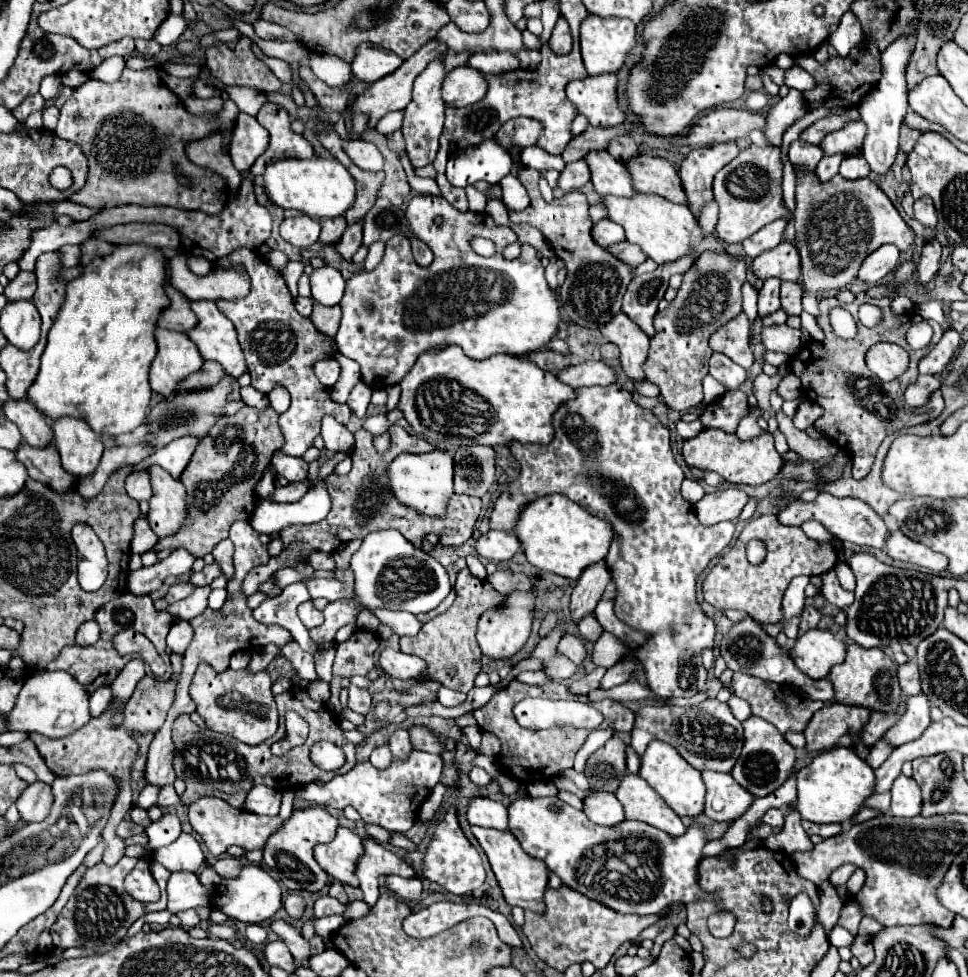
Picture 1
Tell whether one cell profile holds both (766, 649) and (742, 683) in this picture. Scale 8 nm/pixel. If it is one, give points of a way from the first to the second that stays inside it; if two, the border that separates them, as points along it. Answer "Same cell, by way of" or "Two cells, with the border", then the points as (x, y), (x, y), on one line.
Two cells, with the border (734, 671), (744, 672), (744, 674), (755, 676), (766, 682), (787, 685), (793, 687), (795, 691), (803, 693)

